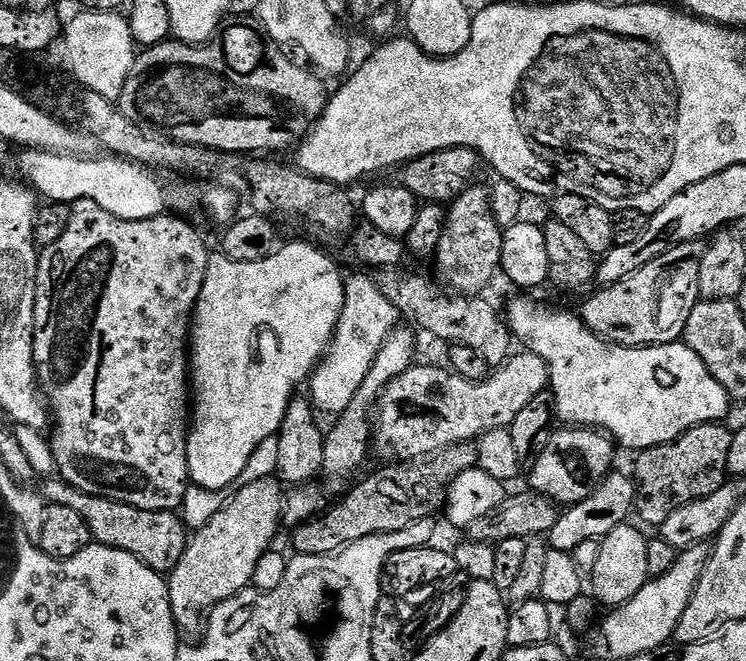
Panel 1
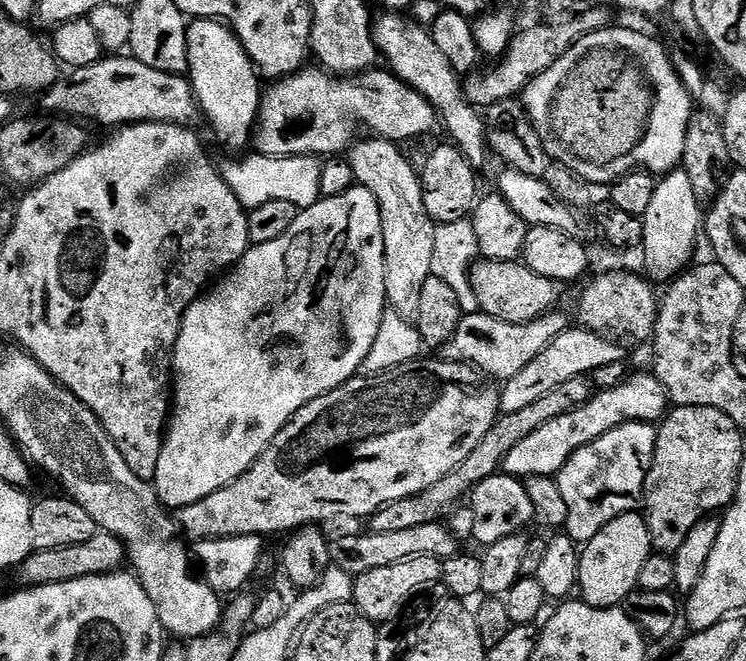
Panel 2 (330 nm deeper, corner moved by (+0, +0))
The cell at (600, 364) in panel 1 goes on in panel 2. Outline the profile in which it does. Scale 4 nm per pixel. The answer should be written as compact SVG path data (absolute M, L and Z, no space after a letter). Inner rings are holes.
M640 370L635 374L637 376L632 376L621 384L613 383L608 386L613 388L608 388L605 392L597 391L581 408L562 414L562 418L554 418L554 422L546 422L546 426L534 430L530 438L518 442L518 446L514 446L510 454L506 454L503 471L517 478L555 477L562 470L562 466L570 462L574 453L582 450L582 446L602 438L602 434L610 434L610 430L635 420L659 421L670 408L668 391L651 371Z

